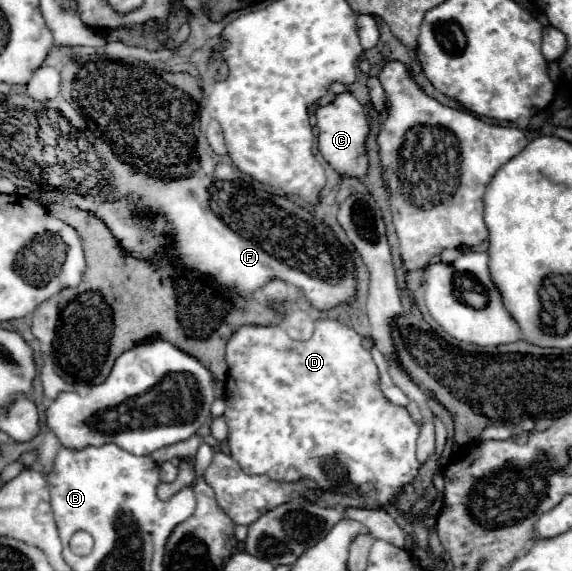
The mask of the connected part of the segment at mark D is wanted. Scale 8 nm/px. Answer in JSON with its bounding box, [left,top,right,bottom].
[224,320,420,510]

